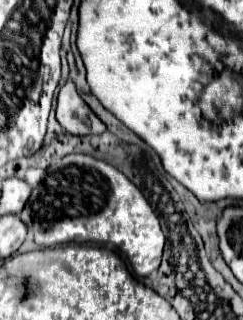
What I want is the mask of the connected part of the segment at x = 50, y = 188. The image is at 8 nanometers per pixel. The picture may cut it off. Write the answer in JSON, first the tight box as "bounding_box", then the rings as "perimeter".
{"bounding_box":[19,155,165,277],"perimeter":[[[65,155],[45,171],[43,181],[31,191],[31,197],[19,213],[39,247],[65,243],[111,243],[123,251],[133,271],[147,277],[161,263],[165,235],[143,193],[113,165],[91,155]]]}

